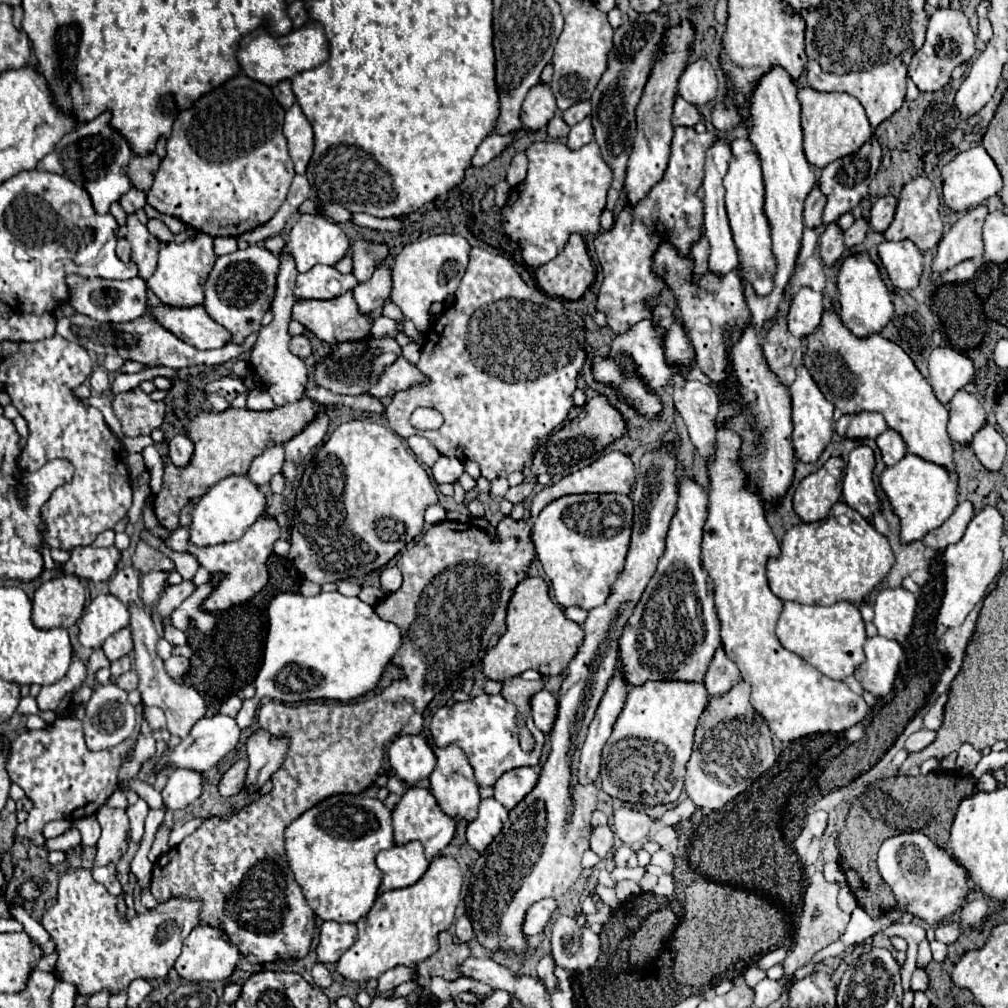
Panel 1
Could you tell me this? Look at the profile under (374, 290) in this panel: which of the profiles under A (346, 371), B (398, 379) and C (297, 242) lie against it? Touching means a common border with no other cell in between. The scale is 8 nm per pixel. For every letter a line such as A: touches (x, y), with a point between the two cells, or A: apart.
A: apart
B: apart
C: apart

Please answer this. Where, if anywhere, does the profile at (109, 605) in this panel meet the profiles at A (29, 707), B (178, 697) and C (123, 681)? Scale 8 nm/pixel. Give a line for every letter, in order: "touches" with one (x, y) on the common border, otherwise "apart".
A: apart
B: touches (129, 615)
C: apart

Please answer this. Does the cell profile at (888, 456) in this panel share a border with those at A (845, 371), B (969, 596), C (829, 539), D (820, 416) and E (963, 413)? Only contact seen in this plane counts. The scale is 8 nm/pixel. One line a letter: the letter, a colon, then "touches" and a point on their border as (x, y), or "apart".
A: touches (901, 438)
B: apart
C: apart
D: apart
E: apart

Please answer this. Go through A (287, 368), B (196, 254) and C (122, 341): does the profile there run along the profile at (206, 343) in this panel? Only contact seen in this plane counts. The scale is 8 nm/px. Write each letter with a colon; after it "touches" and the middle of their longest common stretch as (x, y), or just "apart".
A: apart
B: touches (181, 306)
C: touches (185, 341)

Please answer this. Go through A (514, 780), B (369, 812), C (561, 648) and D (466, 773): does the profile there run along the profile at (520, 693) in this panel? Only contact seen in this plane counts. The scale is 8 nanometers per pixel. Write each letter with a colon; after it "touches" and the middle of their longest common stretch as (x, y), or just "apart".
A: apart
B: apart
C: touches (511, 677)
D: apart

